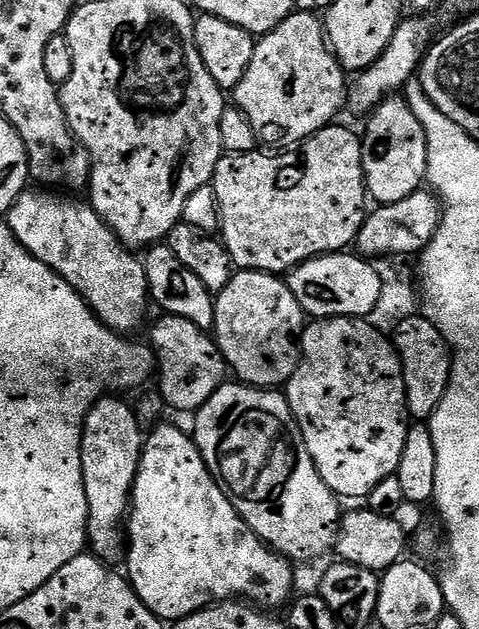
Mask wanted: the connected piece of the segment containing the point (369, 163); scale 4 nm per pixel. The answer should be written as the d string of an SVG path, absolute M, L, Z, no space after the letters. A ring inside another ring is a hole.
M404 96L386 97L372 113L368 114L369 126L363 132L361 162L365 172L365 187L377 205L390 205L407 199L418 192L427 178L427 135L423 135L423 123L415 114Z

